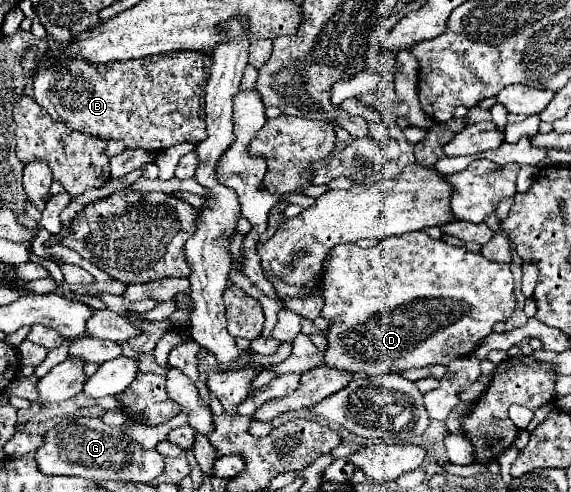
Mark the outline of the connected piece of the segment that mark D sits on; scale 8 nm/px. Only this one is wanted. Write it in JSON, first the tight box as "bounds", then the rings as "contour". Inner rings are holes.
{"bounds":[320,232,516,376],"contour":[[[426,232],[384,238],[372,248],[338,244],[330,250],[320,292],[326,298],[322,316],[332,322],[328,328],[328,350],[324,352],[326,366],[352,368],[356,376],[400,374],[408,368],[448,364],[470,354],[492,332],[492,326],[508,320],[516,308],[510,264],[490,262],[480,252],[434,240]]]}

